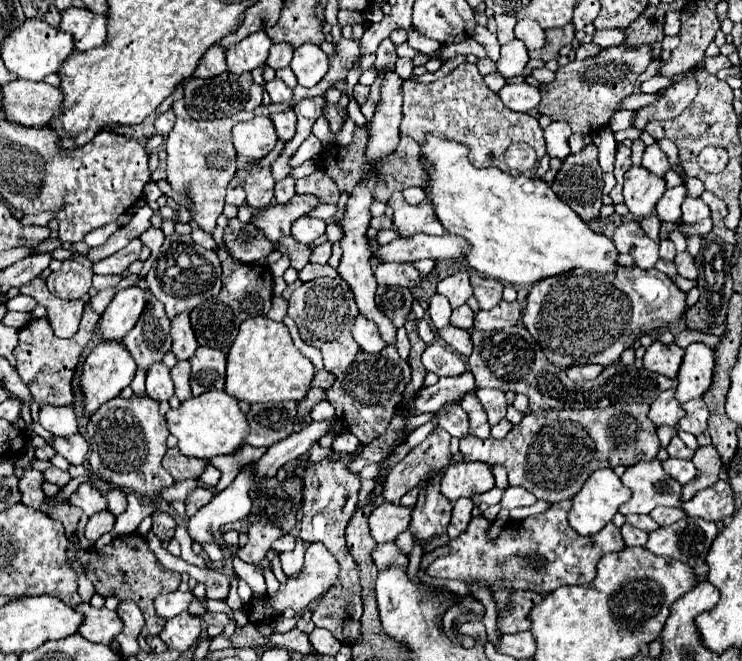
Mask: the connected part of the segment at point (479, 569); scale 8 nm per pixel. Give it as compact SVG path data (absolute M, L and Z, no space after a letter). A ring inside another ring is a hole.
M562 500L552 504L546 512L528 516L520 522L506 522L498 540L492 544L486 540L486 530L490 522L484 516L470 520L466 532L456 540L450 540L450 554L436 558L426 574L432 578L456 578L462 582L478 582L486 588L514 588L514 590L534 590L548 594L560 586L584 586L596 576L596 564L604 554L622 552L624 540L614 524L606 524L594 536L580 536L568 522L572 502Z

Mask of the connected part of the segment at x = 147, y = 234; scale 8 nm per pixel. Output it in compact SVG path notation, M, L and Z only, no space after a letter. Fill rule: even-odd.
M151 226L139 237L139 239L151 250L151 254L144 262L143 268L139 274L141 278L144 278L152 267L152 264L155 262L160 252L162 243L164 242L165 236L160 228L154 228L154 226Z

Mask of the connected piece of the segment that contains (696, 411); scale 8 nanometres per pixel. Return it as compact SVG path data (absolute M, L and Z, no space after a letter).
M690 400L688 404L682 404L686 416L680 420L680 428L684 432L690 432L694 436L700 436L702 432L706 432L708 428L708 418L710 418L710 412L704 404L704 400Z

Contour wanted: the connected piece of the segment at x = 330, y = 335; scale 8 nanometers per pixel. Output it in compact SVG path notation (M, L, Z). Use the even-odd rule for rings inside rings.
M340 276L314 278L310 282L304 282L298 290L292 292L288 306L288 316L296 322L302 340L306 344L314 344L322 352L324 368L336 376L346 372L360 352L360 346L356 346L356 340L352 338L352 324L358 314L360 310L356 306L354 294Z

